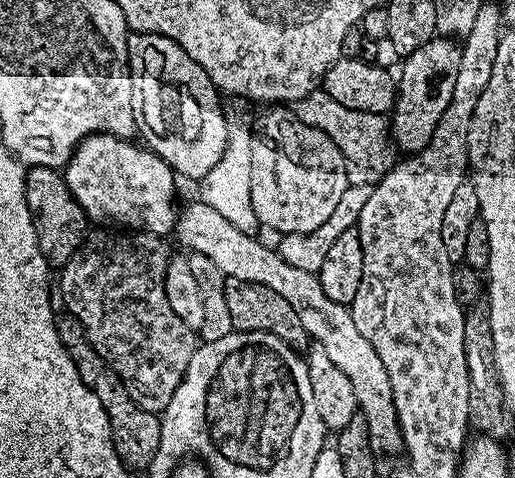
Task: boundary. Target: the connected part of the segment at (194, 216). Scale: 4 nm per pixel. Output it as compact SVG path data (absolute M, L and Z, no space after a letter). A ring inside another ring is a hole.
M199 199L193 201L193 205L188 205L185 209L183 206L179 210L174 230L175 236L180 236L181 243L185 245L185 250L208 256L210 263L214 263L225 278L246 279L250 283L262 283L270 287L270 291L278 291L278 295L282 295L282 299L286 299L286 303L294 307L294 315L298 315L309 338L323 347L334 365L350 379L359 412L363 413L370 427L373 446L381 454L392 453L396 448L399 450L402 445L400 420L396 414L396 400L390 375L386 367L382 367L378 351L360 343L362 331L358 331L354 323L351 308L331 301L326 291L322 291L322 283L317 274L291 266L286 259L280 257L275 248L267 249L262 242L255 241L257 238L253 234L238 231L234 223L222 219L222 215L214 211L214 207Z

